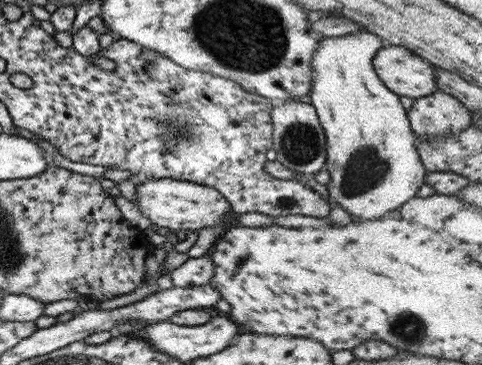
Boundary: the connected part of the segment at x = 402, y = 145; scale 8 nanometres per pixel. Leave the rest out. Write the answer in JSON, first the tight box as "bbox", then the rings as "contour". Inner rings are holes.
{"bbox":[309,29,427,219],"contour":[[[362,29],[345,36],[322,37],[311,56],[309,102],[325,136],[325,169],[329,172],[327,194],[352,219],[355,216],[379,218],[385,212],[398,210],[417,194],[427,173],[417,154],[416,138],[399,103],[399,96],[387,90],[373,70],[373,57],[383,46],[385,43],[377,35]]]}

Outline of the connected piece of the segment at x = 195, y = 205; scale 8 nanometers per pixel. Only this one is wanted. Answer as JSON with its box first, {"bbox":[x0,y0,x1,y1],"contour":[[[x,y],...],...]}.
{"bbox":[135,177,233,233],"contour":[[[165,177],[145,180],[143,184],[135,186],[135,195],[139,211],[152,224],[161,228],[162,232],[197,233],[201,228],[217,228],[233,215],[225,197],[215,189],[183,180],[171,180]]]}

